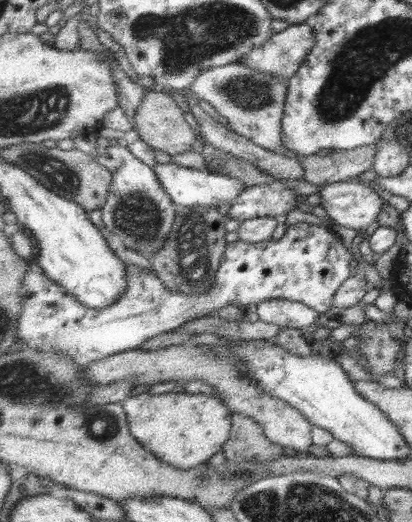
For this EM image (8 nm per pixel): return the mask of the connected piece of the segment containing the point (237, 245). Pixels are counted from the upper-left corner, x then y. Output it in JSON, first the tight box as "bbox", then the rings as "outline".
{"bbox":[17,223,359,367],"outline":[[[296,223],[288,226],[283,237],[278,240],[271,238],[259,243],[249,243],[239,239],[229,242],[216,275],[215,285],[204,294],[188,296],[179,293],[168,288],[164,280],[159,279],[154,272],[149,272],[135,264],[127,264],[128,290],[125,290],[124,297],[117,299],[112,306],[92,308],[79,302],[72,293],[67,291],[66,287],[58,284],[56,280],[47,277],[44,269],[35,259],[27,260],[30,266],[28,273],[24,275],[24,289],[27,291],[28,298],[24,301],[24,309],[21,310],[23,313],[19,319],[21,327],[17,327],[17,331],[21,331],[19,339],[25,343],[25,349],[29,347],[29,349],[39,349],[39,351],[64,351],[83,367],[114,354],[135,350],[160,333],[179,330],[187,322],[211,316],[215,311],[220,311],[230,305],[237,304],[244,307],[244,305],[253,303],[257,306],[270,299],[291,299],[308,304],[320,315],[334,306],[337,290],[344,285],[346,279],[357,273],[357,267],[359,267],[355,255],[343,245],[343,241],[335,235],[331,228],[311,223]]]}

